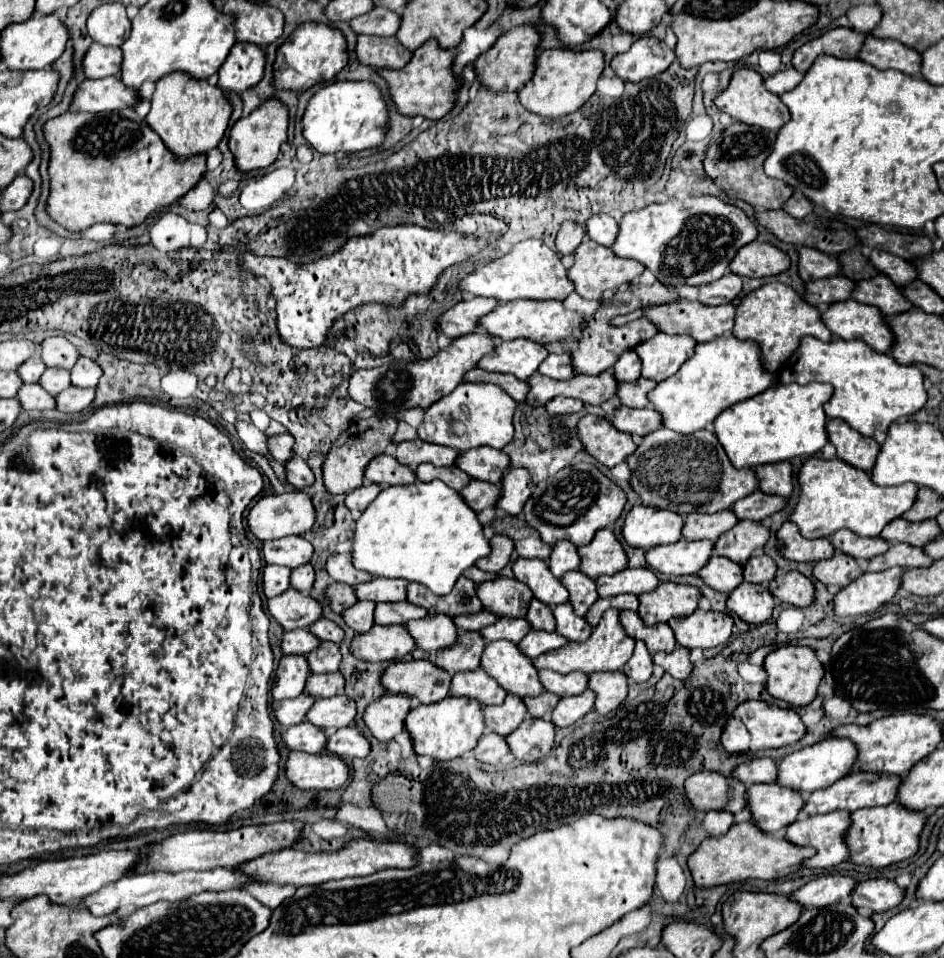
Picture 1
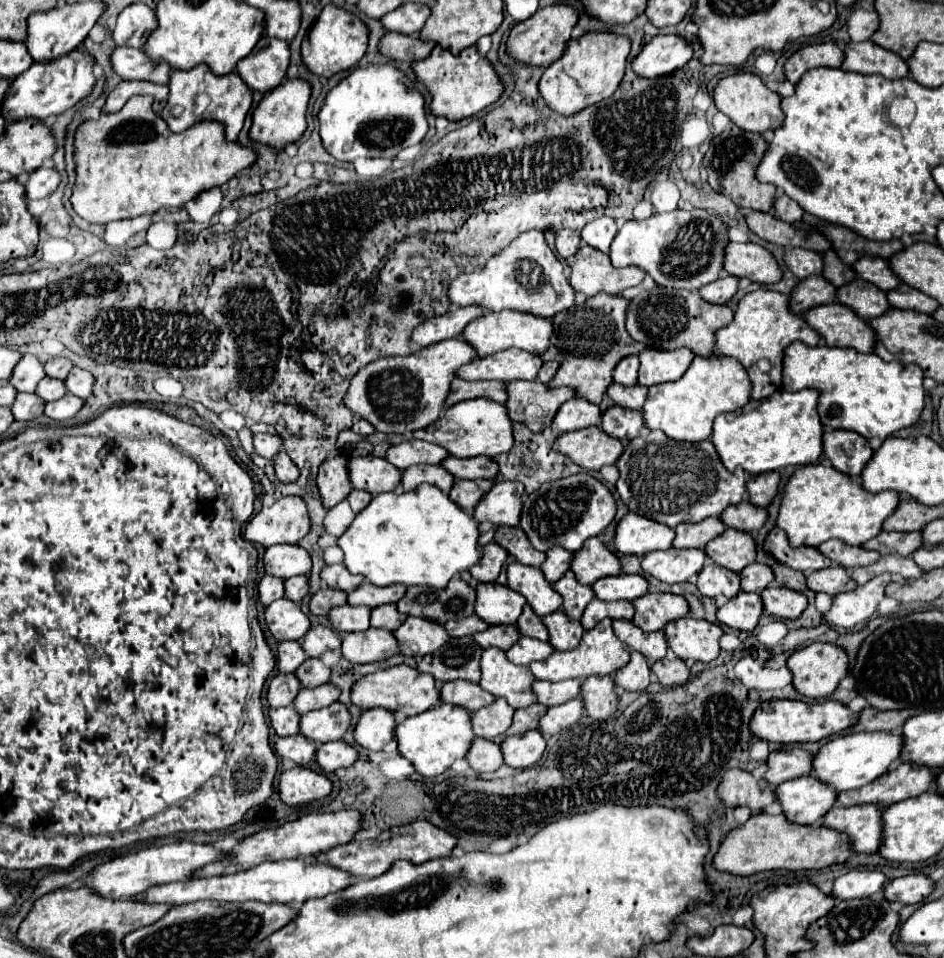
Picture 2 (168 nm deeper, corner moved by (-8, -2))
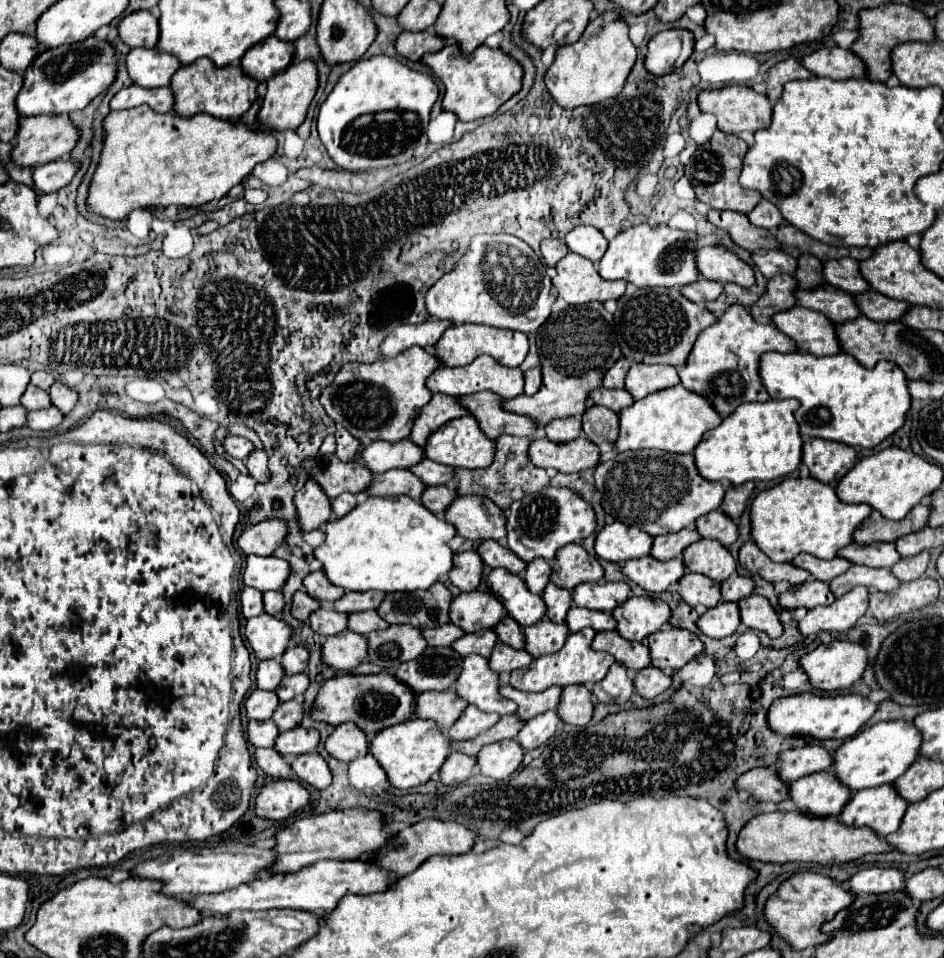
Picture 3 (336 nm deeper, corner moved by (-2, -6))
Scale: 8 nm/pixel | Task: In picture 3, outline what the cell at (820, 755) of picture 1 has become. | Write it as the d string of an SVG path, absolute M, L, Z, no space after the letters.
M897 719L897 721L877 723L851 737L835 751L833 771L843 785L851 787L851 791L895 783L895 779L901 777L917 759L921 741L923 737L919 735L919 731L915 731L915 725L911 721L905 723Z

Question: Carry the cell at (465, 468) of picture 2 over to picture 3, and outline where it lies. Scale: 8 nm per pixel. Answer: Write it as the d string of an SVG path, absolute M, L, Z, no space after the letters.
M423 459L421 463L417 463L415 467L409 467L409 471L413 475L419 475L419 479L423 479L423 483L427 483L427 487L431 485L443 485L449 483L453 479L453 469L447 465L439 465L431 459Z

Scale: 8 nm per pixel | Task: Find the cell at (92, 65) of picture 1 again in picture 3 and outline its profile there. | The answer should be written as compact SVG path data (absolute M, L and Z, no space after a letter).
M131 49L127 55L129 77L139 87L165 87L179 67L181 63L175 55L159 49Z

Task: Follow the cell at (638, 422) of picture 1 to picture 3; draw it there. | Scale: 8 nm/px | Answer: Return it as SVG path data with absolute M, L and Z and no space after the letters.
M589 407L583 413L583 433L589 441L593 443L603 443L609 441L613 443L617 439L617 431L619 431L619 415L613 413L607 407Z

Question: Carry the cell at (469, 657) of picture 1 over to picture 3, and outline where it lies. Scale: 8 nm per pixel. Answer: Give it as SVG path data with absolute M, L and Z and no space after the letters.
M427 647L417 659L399 665L395 677L415 693L445 691L459 677L461 663L463 657L451 647Z

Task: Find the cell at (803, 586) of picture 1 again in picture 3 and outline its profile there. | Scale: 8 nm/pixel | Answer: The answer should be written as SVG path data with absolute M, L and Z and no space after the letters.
M749 595L745 599L737 601L739 605L739 619L743 625L755 631L763 631L771 639L781 637L783 625L775 613L775 609L769 605L769 601L761 595Z

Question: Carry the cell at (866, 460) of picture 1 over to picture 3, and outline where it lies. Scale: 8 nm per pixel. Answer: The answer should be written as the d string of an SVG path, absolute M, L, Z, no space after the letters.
M809 439L803 443L801 461L809 467L811 477L823 483L839 481L857 461L853 447L835 441Z

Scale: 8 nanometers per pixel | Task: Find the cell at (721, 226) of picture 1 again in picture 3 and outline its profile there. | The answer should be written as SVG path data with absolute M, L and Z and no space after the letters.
M643 223L621 231L613 241L609 241L609 249L599 261L599 275L607 281L623 279L637 287L683 287L699 279L699 271L695 265L695 249L695 233L675 231L667 225L651 229Z

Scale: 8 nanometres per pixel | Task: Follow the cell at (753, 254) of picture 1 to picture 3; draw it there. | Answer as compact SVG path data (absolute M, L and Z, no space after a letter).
M699 247L695 249L695 263L699 275L719 283L737 283L741 287L751 287L755 283L753 269L743 263L735 253L723 247Z

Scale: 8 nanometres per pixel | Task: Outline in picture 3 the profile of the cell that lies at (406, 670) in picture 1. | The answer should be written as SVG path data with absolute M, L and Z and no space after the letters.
M389 673L377 675L337 675L323 683L319 695L315 697L311 709L311 719L321 721L327 725L341 725L341 723L355 723L361 731L369 737L379 733L385 727L399 725L413 715L415 709L415 693L405 683L397 681Z

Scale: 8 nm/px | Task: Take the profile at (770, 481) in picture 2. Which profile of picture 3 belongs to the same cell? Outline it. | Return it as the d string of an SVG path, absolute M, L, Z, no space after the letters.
M753 481L743 483L743 485L739 485L739 487L729 485L729 487L725 489L725 497L723 497L723 503L721 503L719 509L721 509L727 517L731 517L733 521L737 521L737 519L741 517L741 513L745 511L747 501L749 501L753 489L755 489L755 483L753 483Z

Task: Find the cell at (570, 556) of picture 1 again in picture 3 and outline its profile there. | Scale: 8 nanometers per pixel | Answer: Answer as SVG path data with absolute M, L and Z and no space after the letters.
M533 559L525 567L523 581L531 593L539 595L545 589L545 585L549 583L549 577L551 577L551 565L545 559Z

